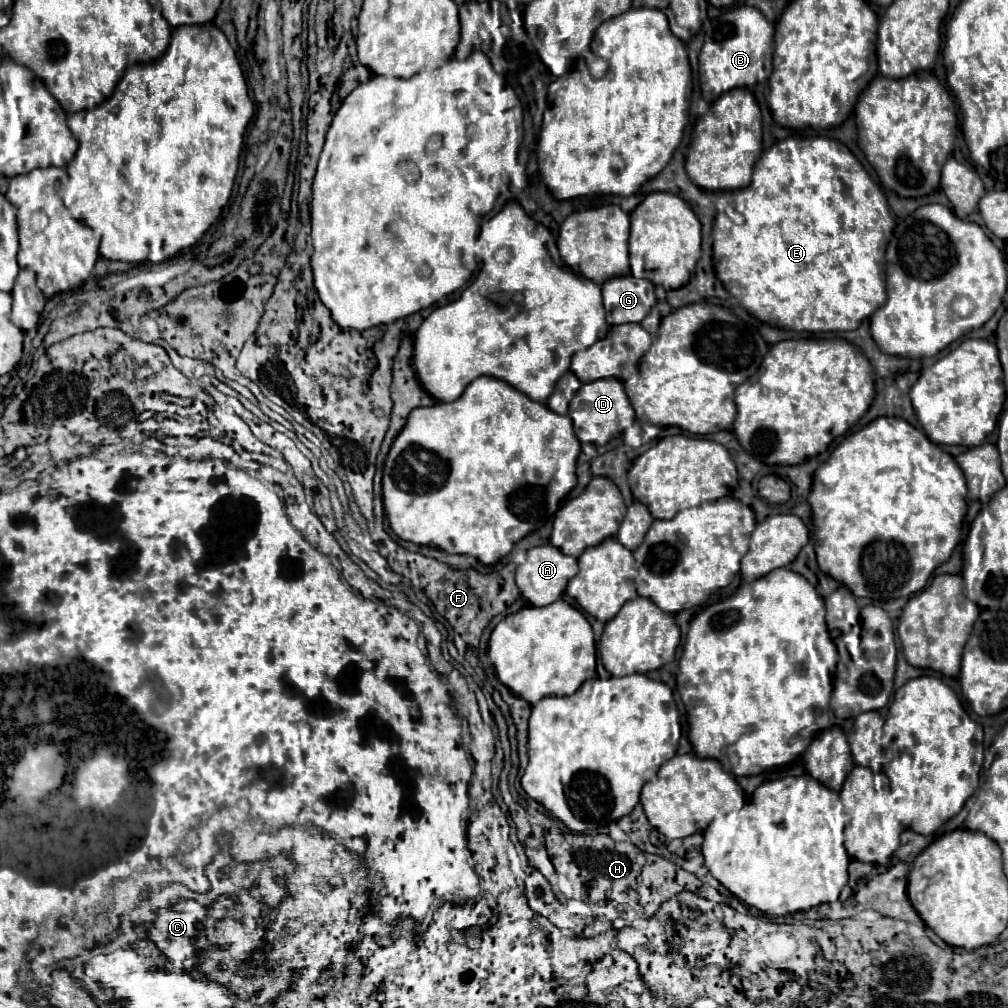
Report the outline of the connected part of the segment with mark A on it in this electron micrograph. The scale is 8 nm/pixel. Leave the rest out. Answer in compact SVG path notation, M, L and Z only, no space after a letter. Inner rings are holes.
M540 545L540 547L532 547L526 553L526 561L522 565L518 565L516 569L516 585L522 593L524 599L528 599L534 607L546 607L550 603L554 603L556 599L562 597L568 581L578 573L578 561L576 557L568 557L564 553L560 553L560 549L552 547L552 545Z

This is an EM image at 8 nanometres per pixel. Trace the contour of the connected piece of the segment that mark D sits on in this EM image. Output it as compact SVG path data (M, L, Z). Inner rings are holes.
M600 379L600 381L586 383L578 389L576 397L570 401L568 417L572 419L574 433L582 443L604 445L634 423L634 409L618 379Z

